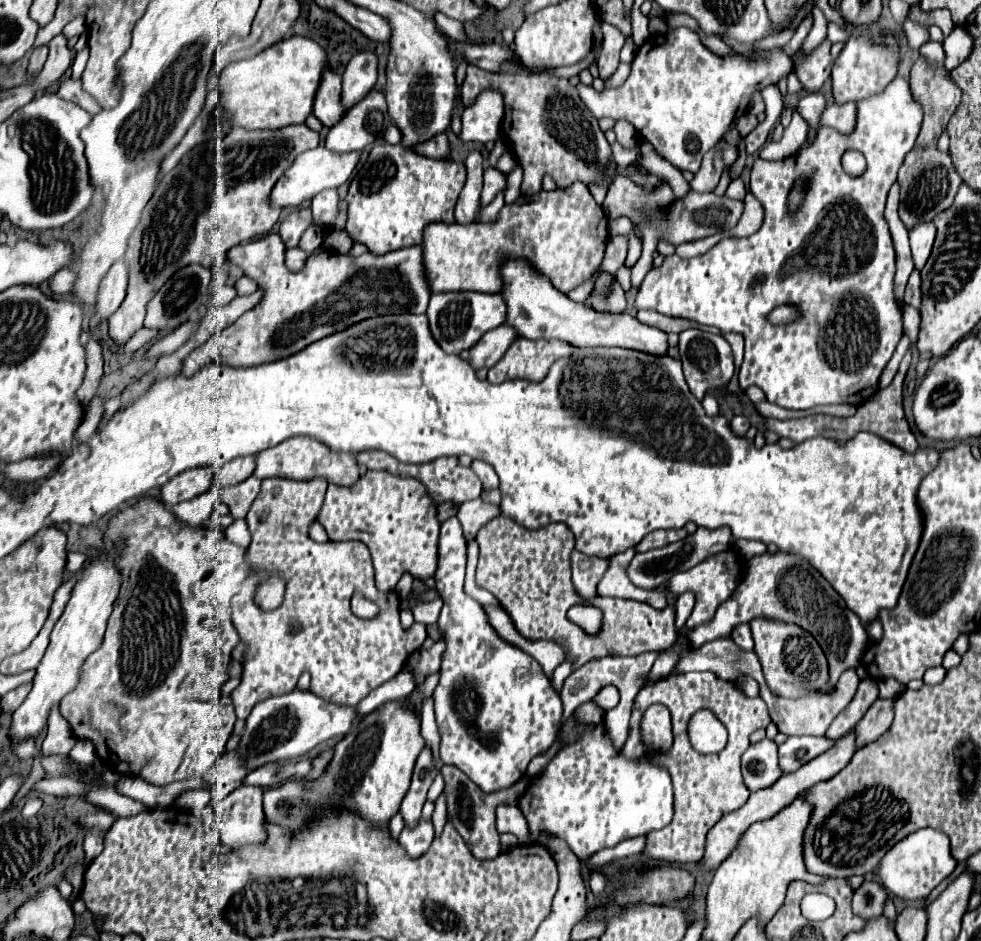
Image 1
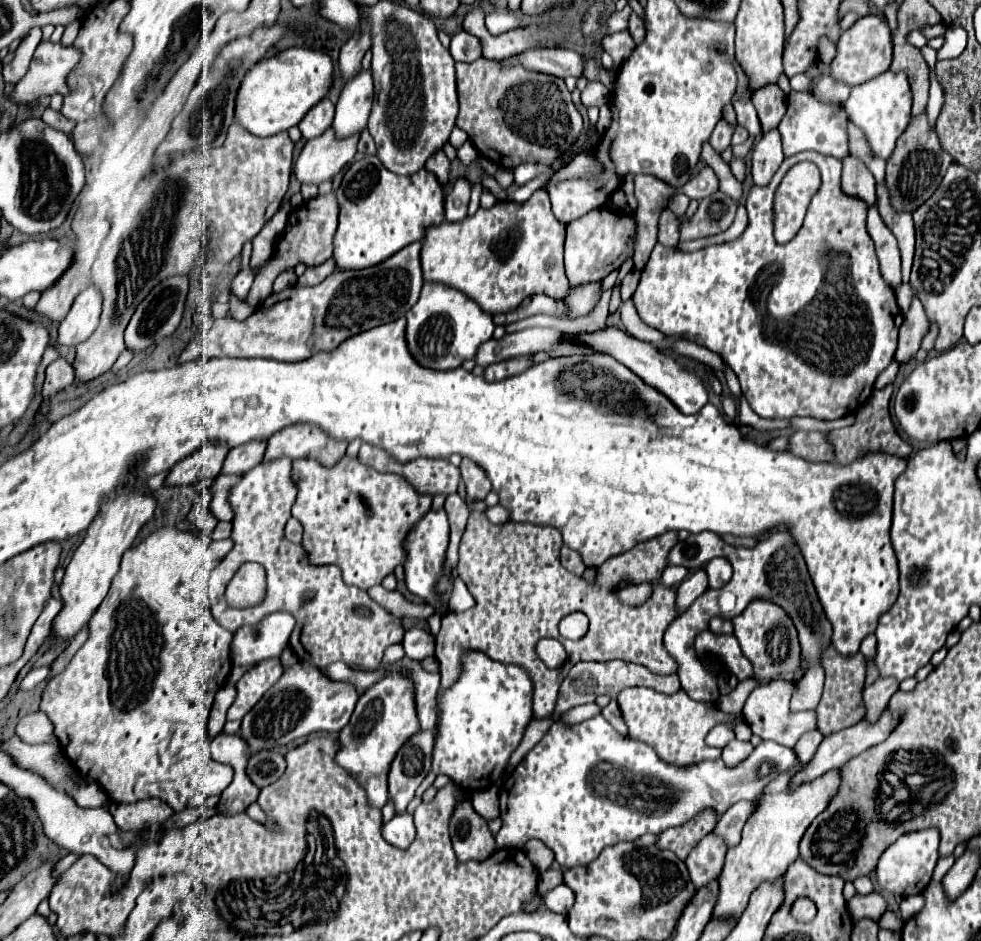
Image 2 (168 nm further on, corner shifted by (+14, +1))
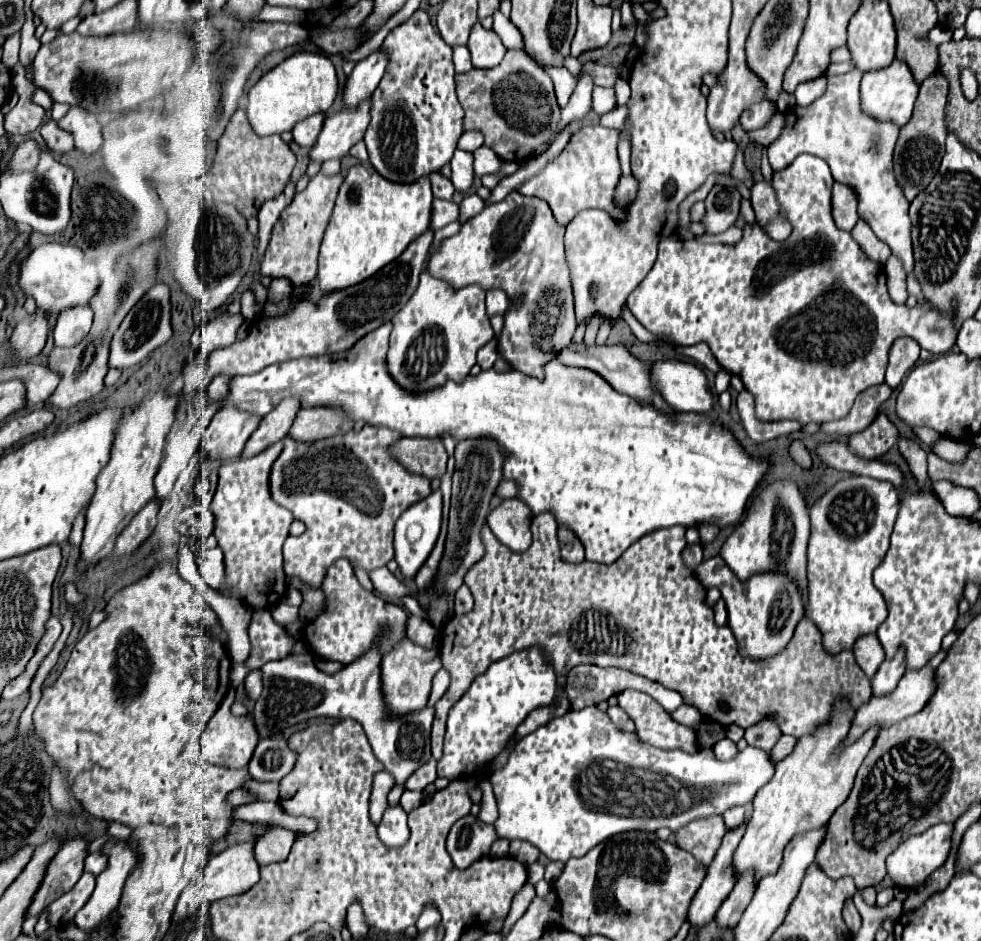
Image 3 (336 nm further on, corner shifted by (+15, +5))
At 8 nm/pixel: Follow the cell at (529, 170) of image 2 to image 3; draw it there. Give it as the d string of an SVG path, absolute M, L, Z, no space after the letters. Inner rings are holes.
M480 147L480 149L474 151L474 171L476 171L478 177L482 177L486 173L498 175L500 173L500 167L502 167L502 159L496 157L492 153L492 149Z

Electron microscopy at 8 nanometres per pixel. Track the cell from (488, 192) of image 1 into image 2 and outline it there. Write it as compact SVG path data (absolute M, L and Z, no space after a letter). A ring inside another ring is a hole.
M457 179L451 191L445 193L445 219L449 223L463 221L467 217L469 195L471 195L471 187L467 179Z

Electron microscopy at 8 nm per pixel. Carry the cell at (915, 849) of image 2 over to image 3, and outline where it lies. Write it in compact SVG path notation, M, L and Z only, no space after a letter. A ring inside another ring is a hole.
M940 823L940 825L934 825L920 835L912 835L906 841L902 841L886 859L890 879L896 885L906 887L906 889L920 887L920 883L924 883L924 879L928 879L928 875L932 875L932 871L936 871L940 865L944 865L944 861L948 857L948 851L950 851L952 829L954 827L948 825L948 823Z

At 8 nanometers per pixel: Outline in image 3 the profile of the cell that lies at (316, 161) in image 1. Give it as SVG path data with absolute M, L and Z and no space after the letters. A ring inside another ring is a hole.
M370 101L362 103L358 109L342 109L340 113L328 115L324 127L310 149L310 161L324 163L328 159L342 159L348 155L350 147L364 137L370 123Z

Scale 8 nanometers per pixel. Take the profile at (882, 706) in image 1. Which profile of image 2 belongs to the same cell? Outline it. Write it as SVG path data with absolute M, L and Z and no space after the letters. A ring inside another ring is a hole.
M879 677L873 685L865 687L865 691L863 691L863 701L865 701L865 707L867 707L865 719L877 721L879 715L889 705L889 699L897 691L899 691L899 681L893 679L893 677Z

